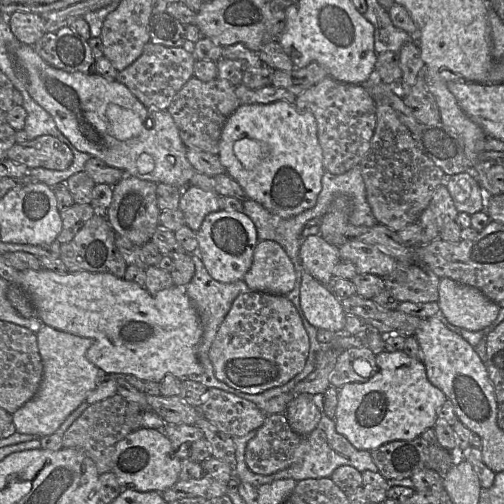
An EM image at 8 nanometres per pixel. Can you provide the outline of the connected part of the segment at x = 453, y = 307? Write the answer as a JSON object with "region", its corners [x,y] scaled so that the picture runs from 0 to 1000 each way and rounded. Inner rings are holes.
{"region":[[[875,552],[869,605],[893,641],[933,657],[968,651],[994,613],[950,573]]]}

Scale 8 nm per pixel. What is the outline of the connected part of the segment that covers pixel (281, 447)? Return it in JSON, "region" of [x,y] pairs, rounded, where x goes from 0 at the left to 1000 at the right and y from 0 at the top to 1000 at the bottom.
{"region":[[[563,819],[530,823],[510,861],[488,887],[486,913],[496,933],[536,942],[573,929],[613,893],[607,865],[585,859]]]}

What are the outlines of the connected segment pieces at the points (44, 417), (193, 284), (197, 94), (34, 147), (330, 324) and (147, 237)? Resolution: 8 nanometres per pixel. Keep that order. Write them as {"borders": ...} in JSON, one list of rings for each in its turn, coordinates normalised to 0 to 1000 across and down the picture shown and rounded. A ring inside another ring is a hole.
{"borders":[[[[85,643],[73,659],[85,750],[69,786],[24,821],[32,855],[73,867],[109,859],[190,768],[200,732],[173,710],[183,675]]],[[[379,502],[377,504],[381,518],[387,528],[387,542],[379,558],[373,562],[373,565],[367,569],[367,581],[375,589],[377,597],[389,611],[397,639],[401,645],[401,669],[393,681],[389,702],[395,718],[403,726],[405,738],[401,742],[381,742],[367,750],[357,750],[359,754],[383,754],[389,758],[397,758],[399,762],[407,764],[413,772],[415,770],[433,770],[437,774],[442,774],[446,778],[464,782],[468,786],[474,786],[478,790],[484,790],[488,794],[494,794],[502,800],[506,800],[518,813],[522,812],[522,806],[526,800],[520,800],[518,792],[526,790],[528,784],[520,784],[514,788],[504,788],[498,782],[490,782],[478,776],[472,776],[468,770],[460,772],[462,768],[450,764],[444,758],[435,756],[427,742],[425,732],[421,726],[421,720],[415,712],[415,694],[419,690],[419,685],[423,681],[423,675],[429,667],[431,655],[444,635],[446,627],[454,619],[462,597],[468,593],[470,587],[474,587],[480,581],[488,581],[492,577],[498,577],[496,571],[490,567],[490,563],[482,556],[474,556],[460,562],[440,562],[425,556],[417,544],[413,542],[399,510],[393,506],[393,502]]],[[[383,151],[351,183],[331,222],[343,234],[371,294],[433,308],[442,252],[454,230],[478,208],[466,175],[448,157],[431,153],[425,159],[405,163]]],[[[83,268],[65,278],[30,284],[14,300],[12,315],[48,325],[60,335],[91,333],[121,339],[141,327],[145,306],[117,276]]],[[[601,536],[595,607],[609,635],[629,653],[667,663],[685,657],[687,629],[677,597],[661,577]]],[[[246,347],[224,367],[222,397],[208,419],[208,429],[226,460],[276,490],[298,480],[315,450],[319,419],[312,409],[310,375],[312,363],[308,361]]]]}

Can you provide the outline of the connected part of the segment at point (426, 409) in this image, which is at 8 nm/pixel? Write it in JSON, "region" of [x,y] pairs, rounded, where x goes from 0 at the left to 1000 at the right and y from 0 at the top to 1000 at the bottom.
{"region":[[[800,694],[752,700],[746,704],[746,726],[748,734],[728,756],[688,760],[671,774],[663,829],[667,855],[710,893],[738,895],[776,875],[831,869],[843,853],[861,847],[887,794],[883,782],[851,756],[841,720],[812,708]]]}

